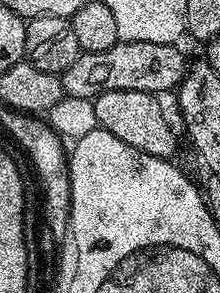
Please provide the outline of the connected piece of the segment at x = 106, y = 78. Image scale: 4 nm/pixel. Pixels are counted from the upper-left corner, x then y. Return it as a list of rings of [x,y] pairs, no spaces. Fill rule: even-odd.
[[[118,41],[105,52],[83,52],[67,70],[63,71],[63,93],[74,100],[93,100],[105,92],[145,92],[163,96],[166,90],[174,91],[182,83],[189,69],[189,61],[178,45],[149,44],[148,42]]]

